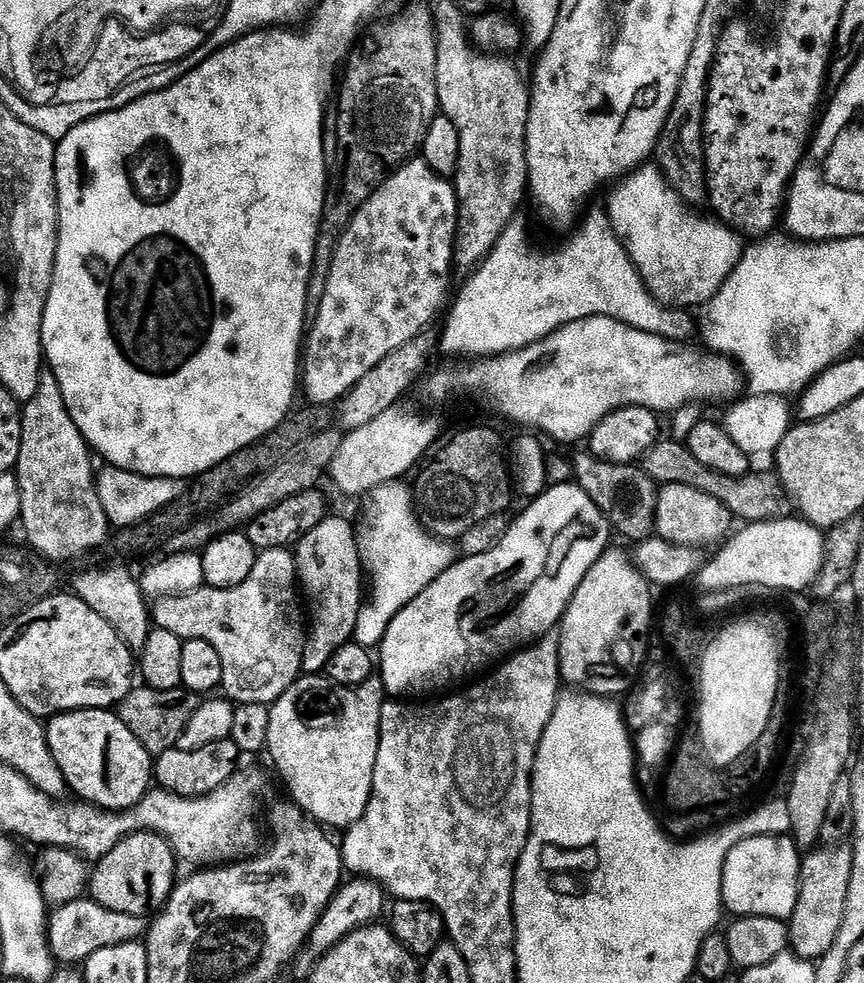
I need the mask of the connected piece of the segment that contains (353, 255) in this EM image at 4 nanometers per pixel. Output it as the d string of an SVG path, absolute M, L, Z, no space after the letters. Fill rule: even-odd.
M412 158L404 163L408 164L397 172L395 169L384 185L363 201L365 204L353 214L348 229L341 234L332 252L324 293L320 296L320 305L317 308L315 305L302 348L302 392L308 395L309 405L335 405L351 388L358 386L382 358L421 335L446 302L447 276L454 268L459 216L455 185L431 172L423 159Z

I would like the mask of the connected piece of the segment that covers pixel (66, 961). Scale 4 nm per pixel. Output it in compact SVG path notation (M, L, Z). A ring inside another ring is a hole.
M81 898L64 907L55 909L49 917L47 944L53 957L64 966L78 966L87 963L98 950L113 948L115 945L127 944L141 937L144 928L137 919L130 915L108 911L90 898Z

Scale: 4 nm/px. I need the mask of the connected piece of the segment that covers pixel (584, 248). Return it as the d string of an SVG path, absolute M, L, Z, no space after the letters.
M594 208L586 216L582 225L579 226L578 230L573 234L572 238L564 245L561 246L560 250L538 250L534 248L530 242L530 234L526 227L518 226L517 221L512 221L504 228L503 233L499 236L498 242L495 244L491 254L488 256L487 260L481 264L480 268L477 269L477 272L473 275L475 276L472 281L468 284L468 290L471 294L470 298L464 298L458 301L446 324L444 334L440 336L440 348L448 354L462 354L464 356L471 356L470 358L478 358L479 355L484 352L488 358L492 358L492 350L490 350L490 344L498 344L498 338L493 338L498 334L496 326L502 326L500 328L500 346L508 344L508 346L520 346L520 344L526 344L546 332L550 332L552 328L564 324L568 320L578 320L584 321L590 317L614 317L618 321L622 321L626 325L634 326L635 329L646 330L647 333L658 334L660 339L668 340L675 344L688 344L691 343L692 339L695 338L698 326L695 320L687 313L687 309L679 308L676 306L669 306L663 304L661 301L649 291L647 284L641 278L641 274L637 269L636 263L629 256L629 252L620 236L617 235L616 230L612 224L611 215L607 212L607 209Z

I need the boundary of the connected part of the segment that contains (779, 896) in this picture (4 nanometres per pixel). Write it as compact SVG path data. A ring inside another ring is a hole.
M780 838L780 848L764 848L764 844L756 844L756 848L749 848L748 845L742 844L732 850L733 860L727 860L725 868L724 908L732 911L733 917L736 918L791 921L800 906L801 897L802 872L800 874L800 856L796 850L798 851L797 845L784 838Z

